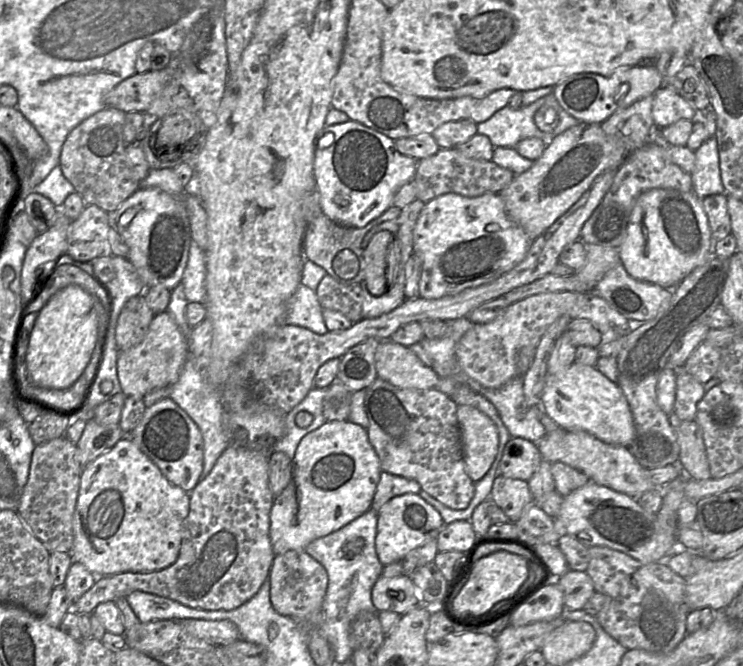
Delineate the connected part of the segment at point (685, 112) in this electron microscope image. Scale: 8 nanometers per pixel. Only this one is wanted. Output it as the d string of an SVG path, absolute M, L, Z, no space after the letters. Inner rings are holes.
M661 87L654 94L652 116L656 128L664 128L679 120L693 119L697 110L674 89Z

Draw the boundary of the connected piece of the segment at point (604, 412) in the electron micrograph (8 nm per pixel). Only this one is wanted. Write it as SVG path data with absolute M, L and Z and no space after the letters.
M573 362L565 371L546 376L540 406L561 428L585 431L608 444L628 447L635 435L632 412L621 388L594 366Z

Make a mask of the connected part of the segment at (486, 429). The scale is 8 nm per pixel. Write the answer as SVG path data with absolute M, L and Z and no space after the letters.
M459 405L456 411L464 453L465 470L478 482L489 471L499 444L495 423L479 409Z

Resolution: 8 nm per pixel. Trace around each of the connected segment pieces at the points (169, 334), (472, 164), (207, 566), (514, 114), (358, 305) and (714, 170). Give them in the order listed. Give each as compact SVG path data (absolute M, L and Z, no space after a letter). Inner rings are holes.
M169 311L156 314L145 338L136 346L119 353L117 371L122 393L126 397L143 399L151 391L176 383L188 358L188 338Z
M457 148L439 149L437 153L418 161L414 176L416 199L424 203L446 193L465 197L477 197L485 193L499 193L513 179L515 174L500 167L491 160L477 160L466 157Z
M235 442L231 443L221 454L211 472L205 478L202 478L190 493L190 510L188 516L183 522L182 541L177 560L169 567L153 572L123 572L110 576L97 577L94 585L78 600L74 601L72 609L77 614L90 615L100 603L108 601L115 602L118 598L126 598L134 591L143 591L155 594L171 599L187 607L200 610L230 611L249 601L259 591L264 581L269 577L269 572L275 558L270 539L270 513L275 499L269 484L269 456L271 452L271 450L260 450L246 444Z
M549 94L526 107L512 109L507 105L501 108L488 120L477 124L477 133L486 135L494 148L514 148L521 140L532 137L550 143L556 136L579 123L560 106L554 94ZM543 105L552 106L559 115L559 124L551 133L541 131L534 122L536 111Z
M326 275L315 292L322 309L338 311L352 323L363 319L361 284L344 285Z
M711 137L694 151L695 167L690 174L693 192L703 199L713 194L724 194L721 181L717 140Z

